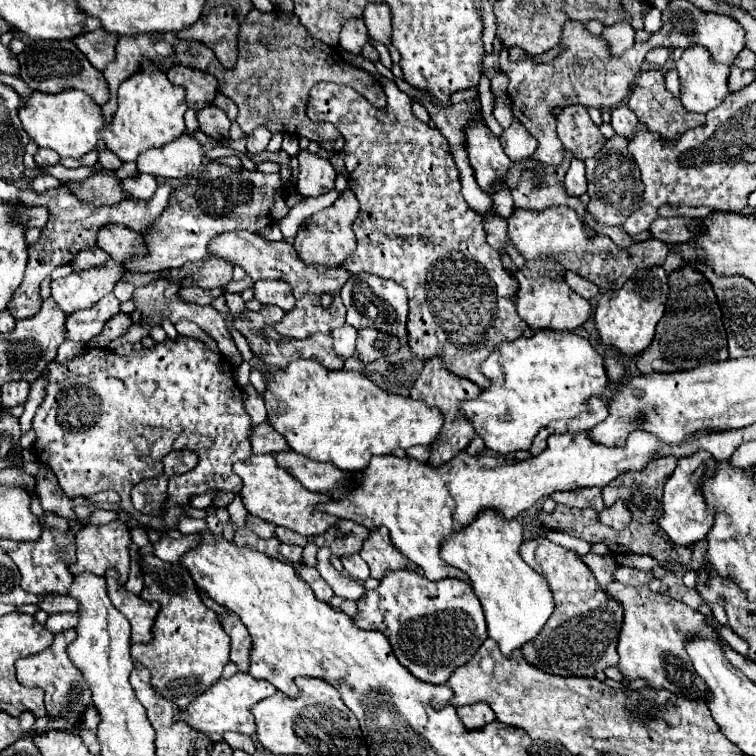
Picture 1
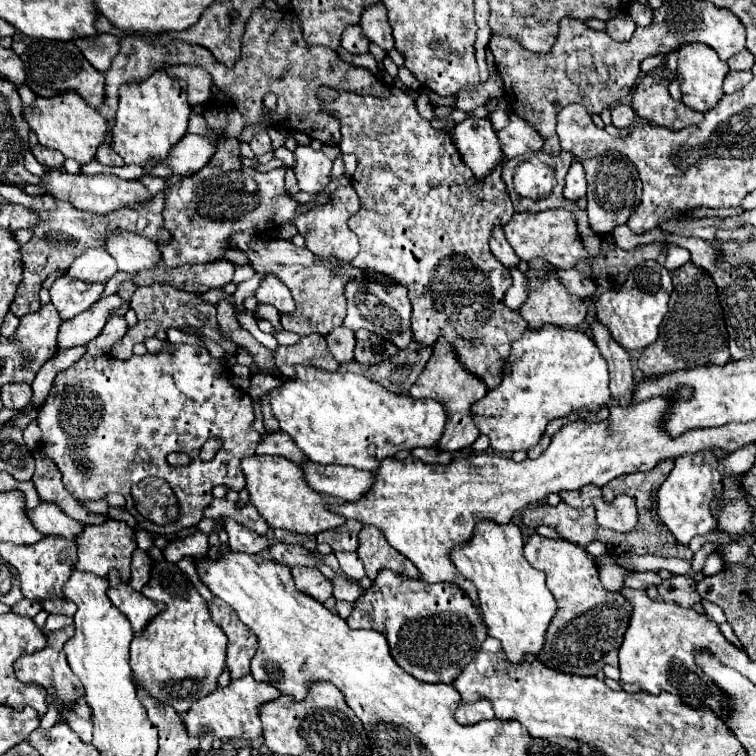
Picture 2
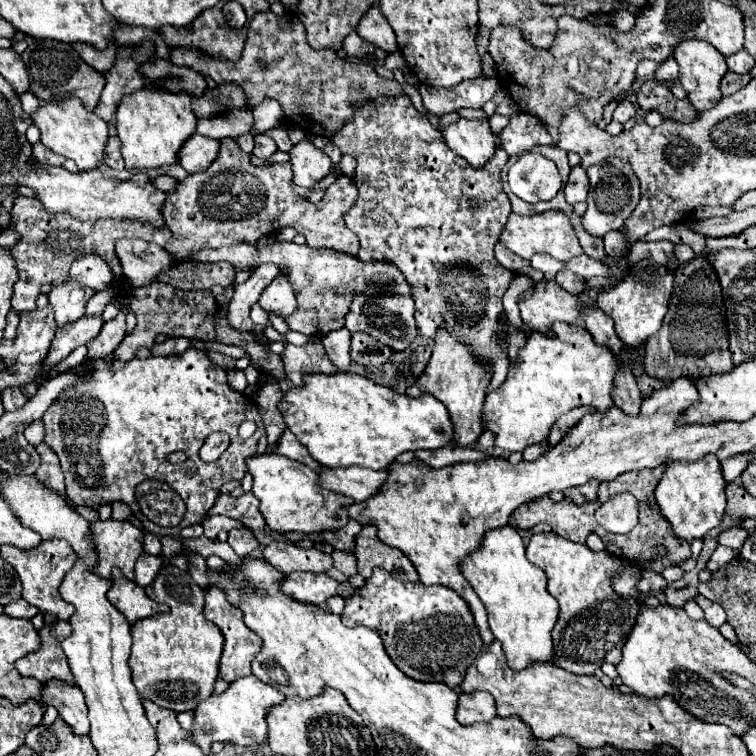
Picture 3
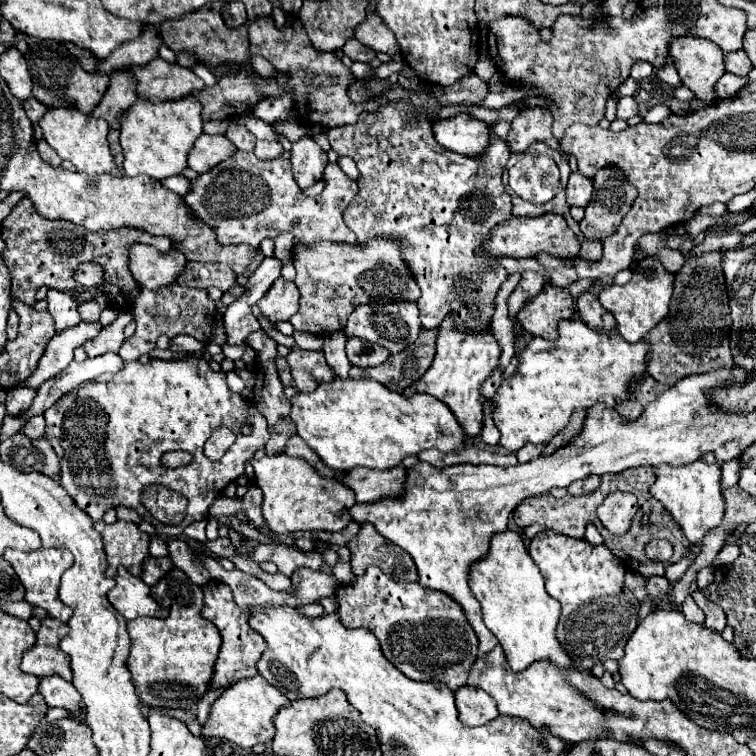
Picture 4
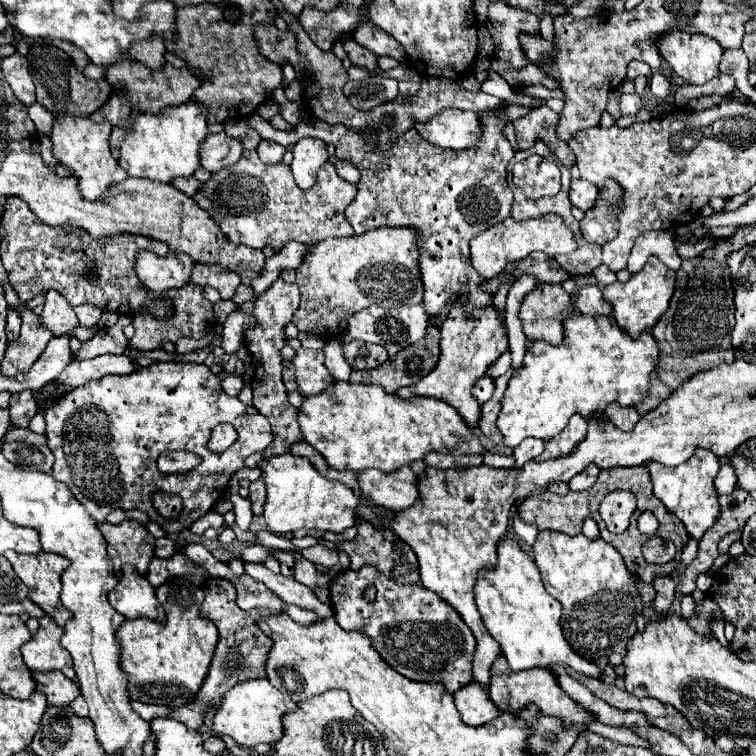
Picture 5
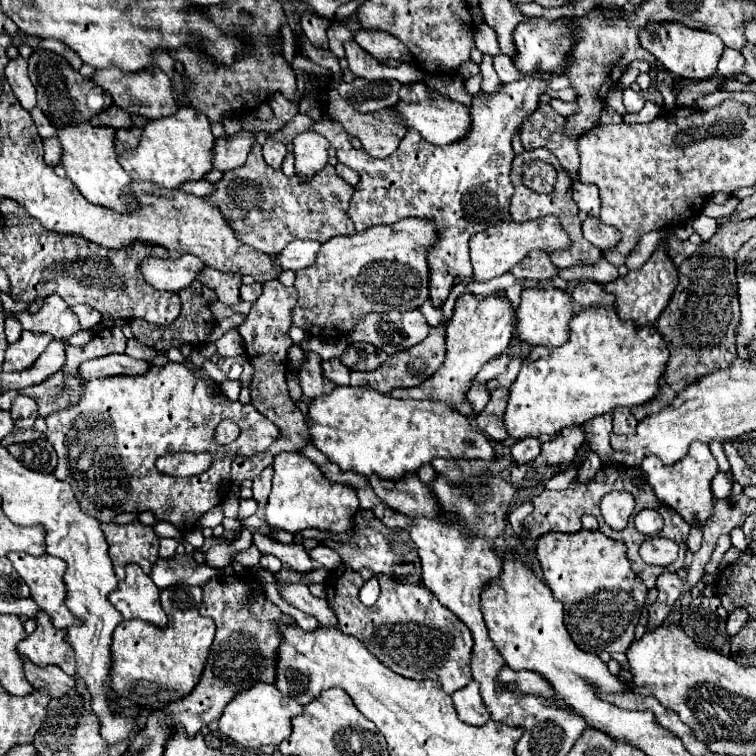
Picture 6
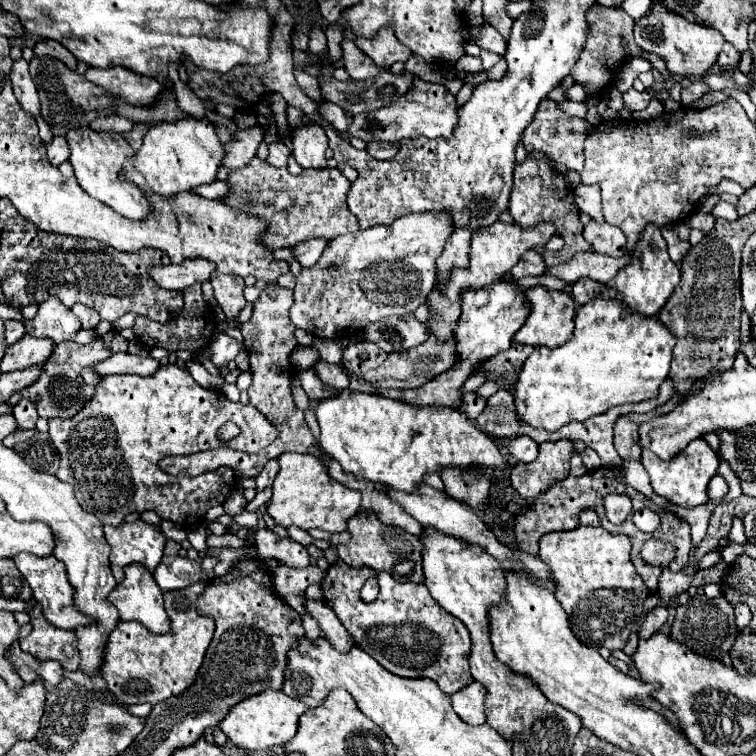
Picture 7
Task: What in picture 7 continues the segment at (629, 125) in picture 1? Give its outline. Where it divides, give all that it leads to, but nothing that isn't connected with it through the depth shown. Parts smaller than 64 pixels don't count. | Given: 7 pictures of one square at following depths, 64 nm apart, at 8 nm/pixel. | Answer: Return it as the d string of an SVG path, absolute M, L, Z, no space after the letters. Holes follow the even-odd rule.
M628 90L624 94L624 104L630 108L630 110L644 110L648 104L650 104L652 96L644 90L644 92L638 92L638 90Z

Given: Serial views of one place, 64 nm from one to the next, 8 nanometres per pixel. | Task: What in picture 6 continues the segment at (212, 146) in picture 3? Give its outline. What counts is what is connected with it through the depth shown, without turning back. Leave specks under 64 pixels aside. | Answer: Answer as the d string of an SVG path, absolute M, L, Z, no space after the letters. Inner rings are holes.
M238 132L234 136L224 136L216 140L216 170L234 170L240 168L248 154L252 152L252 146L256 144L254 132Z

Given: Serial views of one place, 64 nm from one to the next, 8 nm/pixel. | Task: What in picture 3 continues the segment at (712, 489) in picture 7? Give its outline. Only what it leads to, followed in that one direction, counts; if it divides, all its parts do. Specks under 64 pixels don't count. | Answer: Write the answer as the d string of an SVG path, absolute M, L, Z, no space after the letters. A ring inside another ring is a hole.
M740 454L740 456L732 456L730 460L722 460L722 474L726 482L734 482L740 478L742 470L748 464L748 454Z

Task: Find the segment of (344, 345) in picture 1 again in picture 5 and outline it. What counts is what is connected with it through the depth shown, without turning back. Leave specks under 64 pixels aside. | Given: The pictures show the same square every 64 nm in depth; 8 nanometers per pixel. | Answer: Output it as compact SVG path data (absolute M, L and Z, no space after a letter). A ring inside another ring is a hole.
M328 340L326 348L324 348L324 354L326 354L324 366L328 368L330 376L334 380L344 380L346 382L350 378L352 368L344 360L344 354L342 354L342 348L340 348L340 340Z

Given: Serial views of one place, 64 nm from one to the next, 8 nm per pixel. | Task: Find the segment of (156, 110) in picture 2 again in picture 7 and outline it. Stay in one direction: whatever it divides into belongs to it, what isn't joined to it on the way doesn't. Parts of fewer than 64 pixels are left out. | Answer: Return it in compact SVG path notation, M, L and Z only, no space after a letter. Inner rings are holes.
M184 118L176 124L152 126L144 136L142 148L136 152L136 158L128 160L124 166L124 176L146 196L158 194L164 198L174 198L178 192L190 192L200 184L214 182L218 170L222 168L224 156L224 144L216 134L216 126L208 118Z

